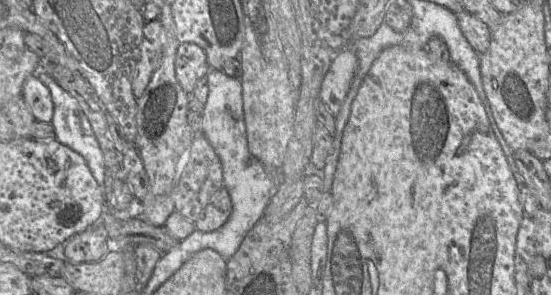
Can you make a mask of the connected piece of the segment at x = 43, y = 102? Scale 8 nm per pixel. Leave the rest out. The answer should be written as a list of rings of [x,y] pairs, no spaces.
[[[32,74],[25,79],[22,96],[35,120],[45,123],[52,121],[54,106],[51,93],[39,80],[37,74]]]

